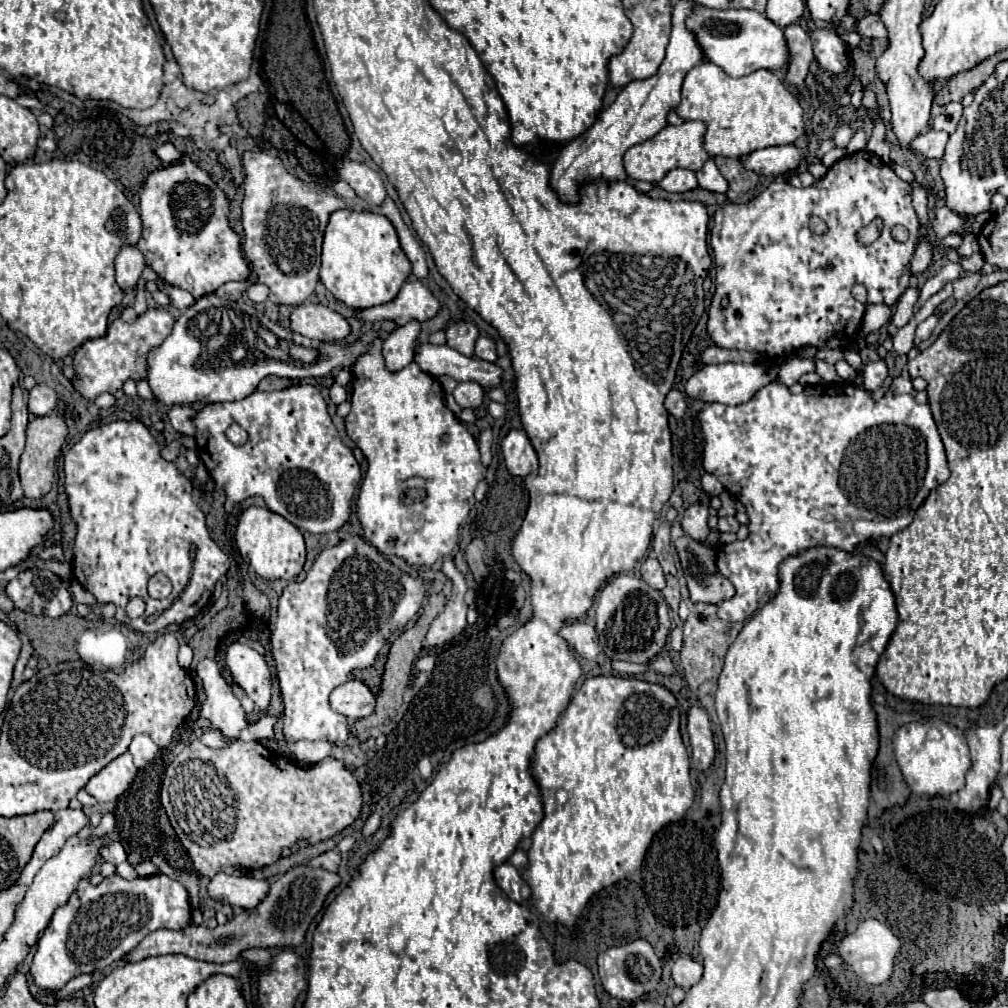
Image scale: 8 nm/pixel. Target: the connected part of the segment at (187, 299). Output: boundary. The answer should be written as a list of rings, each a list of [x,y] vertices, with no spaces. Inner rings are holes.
[[[160,282],[160,290],[164,290],[164,292],[168,292],[168,296],[170,296],[170,300],[172,300],[172,306],[174,308],[180,308],[180,310],[184,310],[184,308],[188,308],[188,306],[192,306],[196,300],[194,300],[194,296],[190,294],[190,292],[186,292],[186,290],[180,290],[180,288],[172,288],[172,286],[166,286],[164,282]]]

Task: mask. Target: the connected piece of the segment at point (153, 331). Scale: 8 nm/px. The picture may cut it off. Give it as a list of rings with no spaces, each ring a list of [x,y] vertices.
[[[148,308],[144,316],[136,318],[134,324],[126,324],[122,318],[116,318],[108,324],[106,336],[86,340],[74,354],[74,388],[88,400],[94,400],[96,396],[110,392],[114,394],[128,378],[134,378],[136,382],[140,378],[146,378],[146,354],[150,348],[164,342],[164,338],[170,334],[174,326],[174,318],[162,310],[162,308]]]

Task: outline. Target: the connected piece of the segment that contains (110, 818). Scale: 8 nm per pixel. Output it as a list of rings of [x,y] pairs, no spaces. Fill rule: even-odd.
[[[113,812],[106,813],[99,825],[92,830],[90,837],[101,837],[105,834],[113,833],[116,827],[116,818]]]

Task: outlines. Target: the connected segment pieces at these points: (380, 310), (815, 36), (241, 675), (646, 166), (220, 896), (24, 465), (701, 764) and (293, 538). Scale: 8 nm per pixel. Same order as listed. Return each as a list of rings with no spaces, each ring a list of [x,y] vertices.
[[[416,280],[416,282],[402,284],[394,300],[380,306],[356,310],[356,314],[360,320],[366,320],[366,322],[394,320],[398,326],[402,326],[408,320],[420,320],[420,322],[430,320],[436,316],[438,310],[440,310],[438,300],[422,282]]]
[[[828,28],[810,30],[810,38],[812,38],[816,62],[832,76],[844,74],[850,64],[848,46],[846,46],[844,38],[838,32],[832,32]]]
[[[234,642],[226,650],[226,664],[230,668],[232,678],[246,694],[254,700],[254,704],[264,712],[270,702],[270,670],[262,654],[258,654],[252,646]]]
[[[682,122],[680,126],[664,126],[654,138],[632,146],[624,154],[624,170],[628,178],[632,180],[644,180],[644,182],[660,182],[666,172],[674,168],[686,168],[686,170],[700,170],[708,158],[702,138],[704,138],[706,126],[702,122]]]
[[[216,872],[208,882],[208,894],[212,900],[234,904],[240,908],[254,908],[262,898],[266,898],[268,890],[266,880],[256,880],[250,876],[228,876],[224,872]]]
[[[42,416],[42,418],[34,418],[28,424],[26,434],[28,434],[26,436],[26,450],[20,458],[20,482],[22,482],[22,490],[26,496],[38,498],[38,496],[48,494],[52,488],[56,458],[62,450],[66,436],[68,436],[68,426],[66,426],[64,418],[60,418],[60,416]]]
[[[692,706],[688,712],[688,734],[692,744],[692,766],[698,772],[704,772],[714,762],[716,748],[710,730],[710,718],[700,706]]]
[[[250,506],[242,512],[236,526],[236,546],[242,560],[266,580],[294,580],[302,572],[306,560],[306,546],[300,530],[268,508]]]

